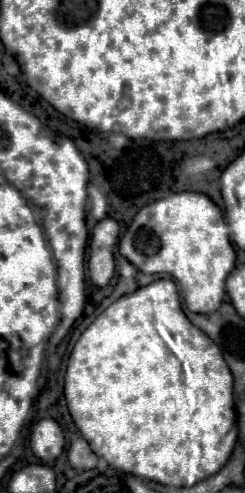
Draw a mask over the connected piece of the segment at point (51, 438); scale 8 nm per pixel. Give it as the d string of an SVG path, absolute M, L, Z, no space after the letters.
M42 419L32 427L30 449L42 461L54 461L64 449L64 435L54 419Z

